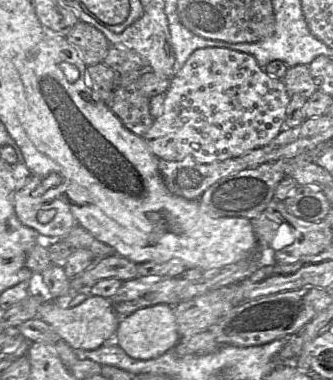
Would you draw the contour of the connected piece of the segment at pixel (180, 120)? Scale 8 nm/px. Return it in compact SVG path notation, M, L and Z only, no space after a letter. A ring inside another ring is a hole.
M201 48L170 79L163 112L143 138L160 160L191 158L209 164L239 157L268 144L282 131L289 101L283 80L266 73L252 55Z

